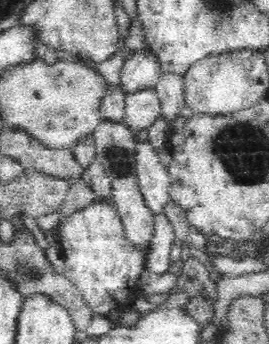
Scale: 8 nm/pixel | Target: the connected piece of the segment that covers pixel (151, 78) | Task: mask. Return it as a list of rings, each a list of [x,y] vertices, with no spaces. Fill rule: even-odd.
[[[146,46],[133,50],[132,56],[125,60],[121,68],[123,90],[129,93],[140,87],[154,87],[162,76],[162,63],[152,47]]]

